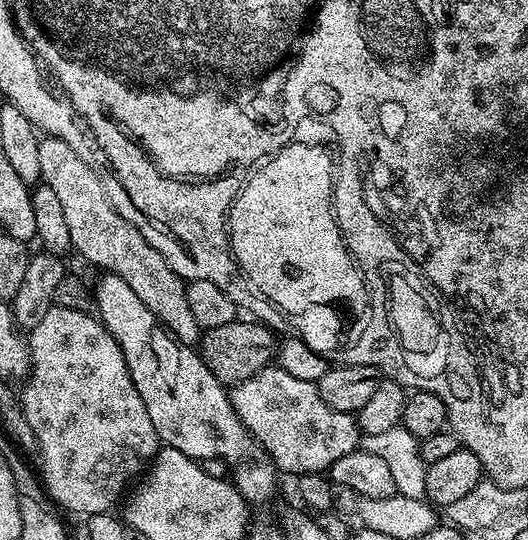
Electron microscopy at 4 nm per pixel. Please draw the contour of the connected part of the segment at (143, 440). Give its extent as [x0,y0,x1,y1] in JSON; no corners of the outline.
[20,304,160,515]

